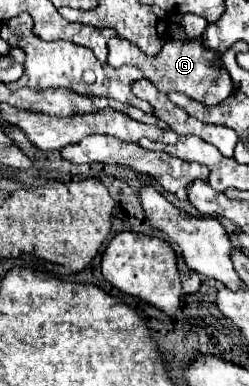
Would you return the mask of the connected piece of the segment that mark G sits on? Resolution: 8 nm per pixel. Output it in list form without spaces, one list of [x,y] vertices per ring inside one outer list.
[[[115,36],[109,40],[107,64],[113,68],[125,66],[125,64],[137,66],[145,74],[145,78],[155,84],[155,88],[159,92],[163,92],[163,94],[179,92],[179,94],[185,94],[203,104],[219,104],[233,90],[233,82],[225,70],[209,70],[209,66],[205,66],[205,50],[201,50],[201,42],[197,42],[197,40],[191,40],[185,44],[181,44],[177,40],[167,40],[163,50],[155,58],[149,58],[131,42]]]

